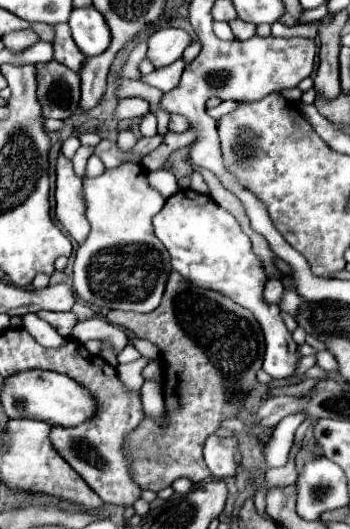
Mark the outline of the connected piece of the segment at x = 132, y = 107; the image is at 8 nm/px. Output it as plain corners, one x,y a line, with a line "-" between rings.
123,98
123,100
119,100
113,118
115,120
129,120
129,118
145,116
145,112
149,112
147,100
143,100
143,98

